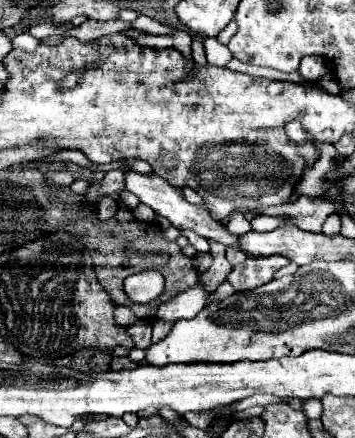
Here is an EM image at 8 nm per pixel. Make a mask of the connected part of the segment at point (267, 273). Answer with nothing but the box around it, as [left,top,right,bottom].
[228,256,288,290]

